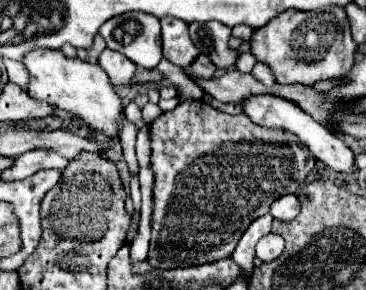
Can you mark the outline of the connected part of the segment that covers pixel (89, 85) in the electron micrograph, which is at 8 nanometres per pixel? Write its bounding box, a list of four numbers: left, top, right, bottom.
[24,50,126,142]

